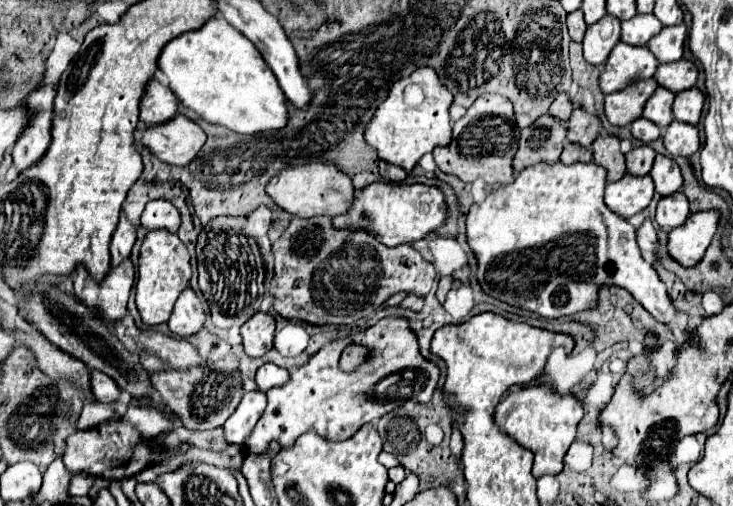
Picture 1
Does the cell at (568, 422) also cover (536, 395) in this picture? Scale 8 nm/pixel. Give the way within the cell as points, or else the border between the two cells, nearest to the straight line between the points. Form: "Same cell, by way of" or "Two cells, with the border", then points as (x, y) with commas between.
Same cell, by way of (570, 419), (552, 413)

